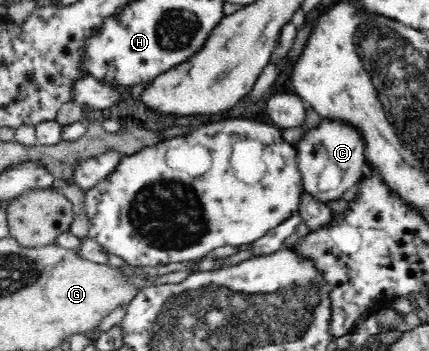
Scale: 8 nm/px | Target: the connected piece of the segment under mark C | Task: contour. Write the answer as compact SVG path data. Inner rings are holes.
M321 119L315 128L306 128L303 139L296 143L299 170L303 176L304 191L315 200L327 204L343 200L343 195L362 179L365 173L364 141L361 136L341 123Z

